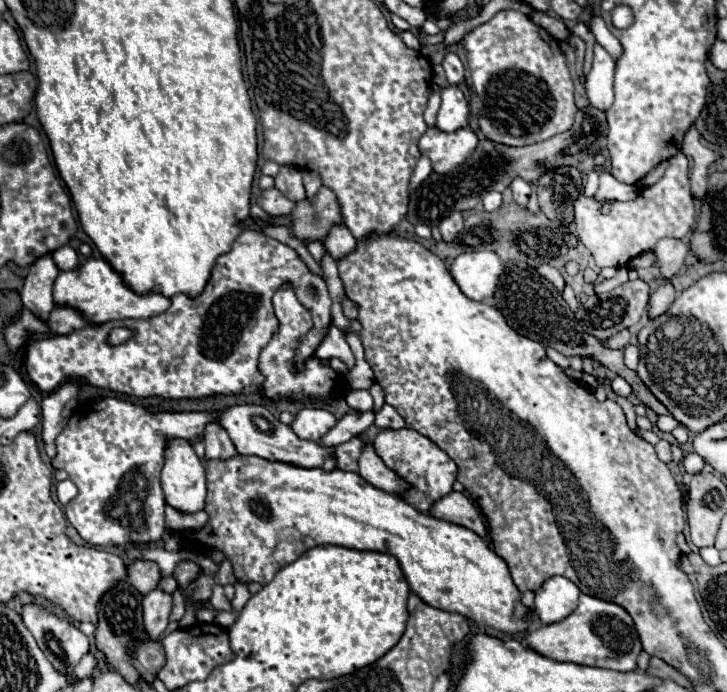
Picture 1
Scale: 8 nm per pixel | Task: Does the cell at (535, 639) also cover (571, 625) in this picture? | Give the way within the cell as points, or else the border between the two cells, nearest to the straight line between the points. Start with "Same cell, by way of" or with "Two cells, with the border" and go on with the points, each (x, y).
Same cell, by way of (553, 630)

